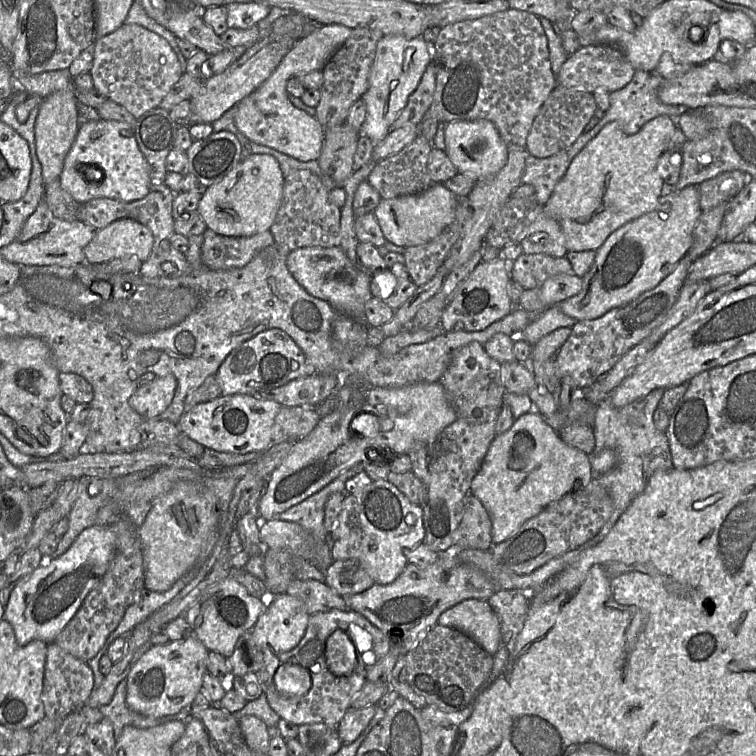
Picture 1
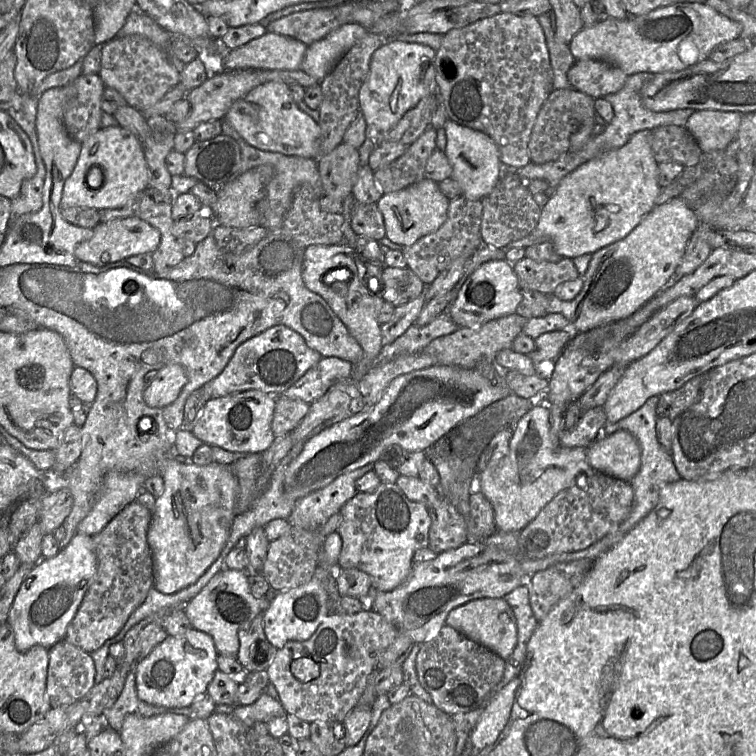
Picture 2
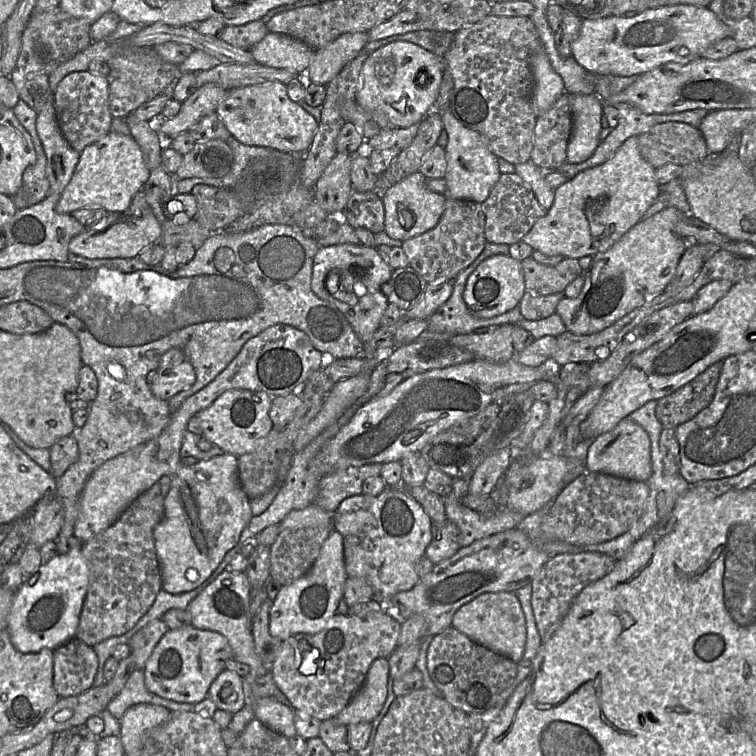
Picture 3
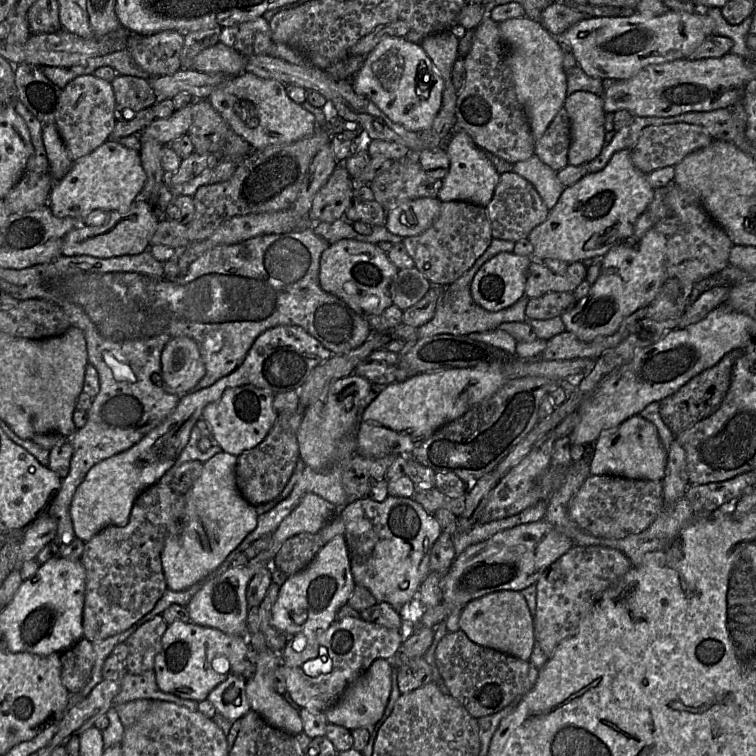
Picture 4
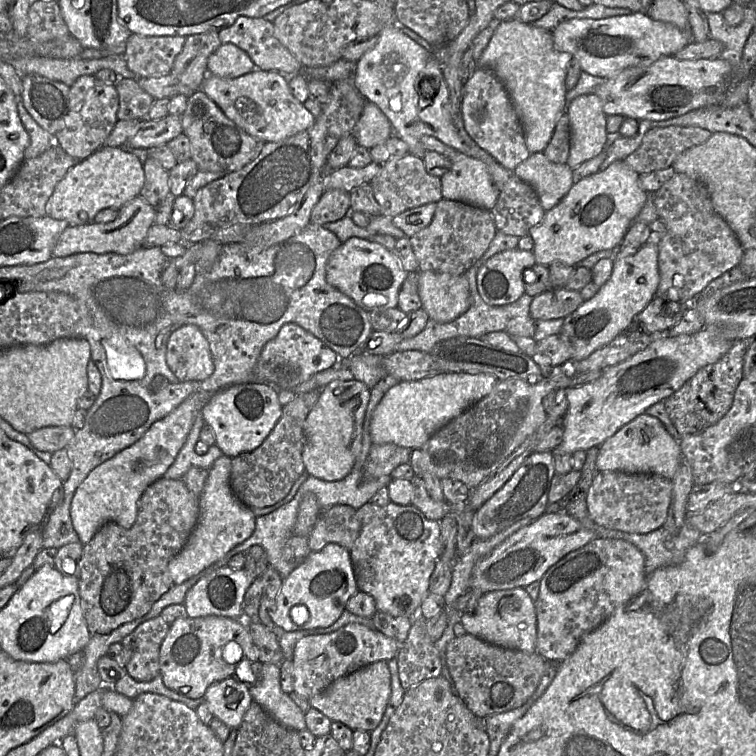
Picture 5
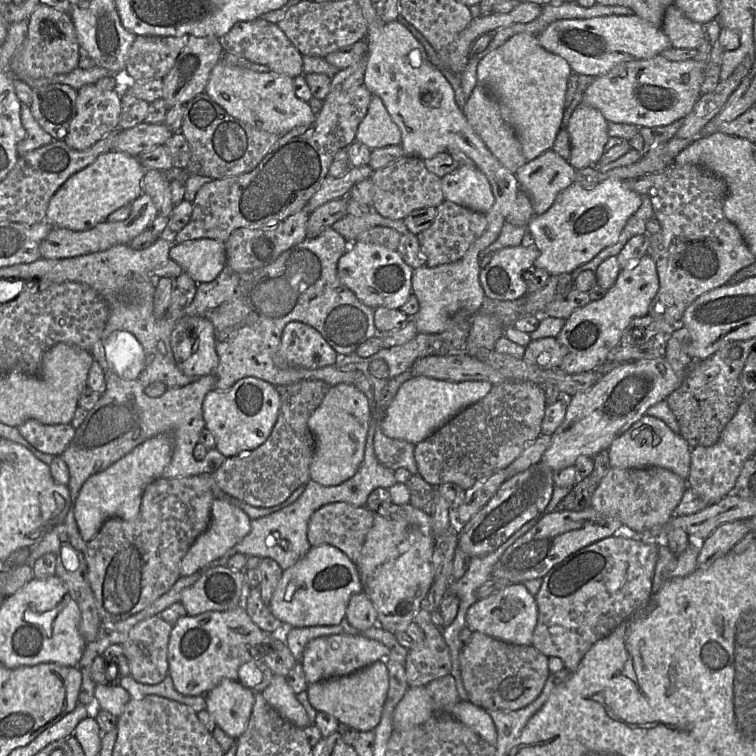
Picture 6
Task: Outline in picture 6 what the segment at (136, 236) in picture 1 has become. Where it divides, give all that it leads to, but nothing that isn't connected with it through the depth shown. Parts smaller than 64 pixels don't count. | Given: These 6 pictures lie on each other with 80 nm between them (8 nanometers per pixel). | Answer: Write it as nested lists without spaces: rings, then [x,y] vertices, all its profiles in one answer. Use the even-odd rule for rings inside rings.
[[[142,193],[130,204],[131,212],[127,219],[117,222],[105,221],[85,231],[73,231],[57,228],[49,232],[40,243],[39,251],[42,259],[65,259],[82,256],[94,252],[101,252],[115,245],[127,245],[132,239],[148,229],[149,224],[157,215],[157,209],[151,197]]]

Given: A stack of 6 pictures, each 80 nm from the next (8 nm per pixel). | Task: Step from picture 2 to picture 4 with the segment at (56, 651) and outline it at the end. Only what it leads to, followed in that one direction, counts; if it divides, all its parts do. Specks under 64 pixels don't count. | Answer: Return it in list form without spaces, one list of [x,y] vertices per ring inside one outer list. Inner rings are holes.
[[[82,638],[60,653],[61,681],[69,693],[80,693],[89,681],[95,653],[92,643]]]

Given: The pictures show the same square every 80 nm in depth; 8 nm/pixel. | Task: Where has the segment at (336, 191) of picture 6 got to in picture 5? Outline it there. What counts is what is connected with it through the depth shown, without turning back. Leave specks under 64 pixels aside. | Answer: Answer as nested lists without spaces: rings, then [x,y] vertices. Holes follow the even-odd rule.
[[[372,161],[363,168],[342,167],[323,175],[325,190],[340,189],[351,192],[354,188],[370,183],[379,173],[383,164]]]

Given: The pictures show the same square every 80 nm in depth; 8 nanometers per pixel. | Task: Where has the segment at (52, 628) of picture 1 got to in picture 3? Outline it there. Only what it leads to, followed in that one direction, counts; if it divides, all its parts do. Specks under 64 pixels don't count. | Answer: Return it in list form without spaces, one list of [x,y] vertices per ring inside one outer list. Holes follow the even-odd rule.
[[[81,548],[56,556],[42,563],[35,574],[25,576],[8,615],[7,630],[13,646],[21,653],[36,653],[44,648],[55,650],[76,638],[89,582],[89,568]]]

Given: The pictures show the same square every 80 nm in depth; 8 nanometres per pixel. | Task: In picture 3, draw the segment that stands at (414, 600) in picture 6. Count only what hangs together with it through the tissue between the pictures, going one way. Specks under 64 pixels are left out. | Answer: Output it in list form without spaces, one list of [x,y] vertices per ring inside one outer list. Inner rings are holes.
[[[387,486],[378,496],[362,493],[349,497],[333,513],[333,528],[343,538],[348,577],[367,581],[379,601],[410,590],[420,580],[416,565],[431,542],[431,526],[423,507],[397,487]]]

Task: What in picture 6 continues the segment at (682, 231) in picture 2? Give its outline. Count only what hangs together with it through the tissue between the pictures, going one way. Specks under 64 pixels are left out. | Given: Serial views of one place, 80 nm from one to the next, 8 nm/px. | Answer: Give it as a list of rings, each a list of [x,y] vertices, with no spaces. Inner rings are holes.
[[[646,254],[631,268],[622,269],[615,284],[603,298],[589,302],[573,312],[556,337],[566,349],[559,366],[568,374],[594,370],[607,360],[609,352],[619,345],[622,335],[631,321],[648,314],[659,290],[659,276],[653,258]]]

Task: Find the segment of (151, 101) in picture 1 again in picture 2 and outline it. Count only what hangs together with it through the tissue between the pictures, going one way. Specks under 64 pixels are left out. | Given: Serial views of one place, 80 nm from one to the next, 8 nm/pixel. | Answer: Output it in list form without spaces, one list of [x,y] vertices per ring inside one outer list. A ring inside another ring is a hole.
[[[140,35],[115,37],[104,43],[98,76],[105,87],[117,90],[127,105],[141,113],[180,82],[179,68],[168,60],[164,51]]]

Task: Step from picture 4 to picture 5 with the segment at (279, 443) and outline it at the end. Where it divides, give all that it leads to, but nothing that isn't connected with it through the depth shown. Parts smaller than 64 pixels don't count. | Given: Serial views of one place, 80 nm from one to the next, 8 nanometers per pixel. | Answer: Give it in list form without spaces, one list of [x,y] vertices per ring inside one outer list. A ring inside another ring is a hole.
[[[320,390],[297,394],[291,402],[282,406],[281,417],[258,448],[232,458],[230,485],[236,497],[246,506],[264,508],[276,504],[290,492],[297,479],[306,471],[302,458],[305,441],[303,426],[318,401]]]

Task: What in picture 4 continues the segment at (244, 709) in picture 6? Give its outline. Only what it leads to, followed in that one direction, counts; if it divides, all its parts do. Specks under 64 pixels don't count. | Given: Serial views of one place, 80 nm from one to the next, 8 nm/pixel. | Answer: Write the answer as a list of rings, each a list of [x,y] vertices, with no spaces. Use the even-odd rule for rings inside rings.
[[[230,674],[210,691],[207,700],[228,720],[234,722],[241,719],[250,710],[245,683],[241,676]]]

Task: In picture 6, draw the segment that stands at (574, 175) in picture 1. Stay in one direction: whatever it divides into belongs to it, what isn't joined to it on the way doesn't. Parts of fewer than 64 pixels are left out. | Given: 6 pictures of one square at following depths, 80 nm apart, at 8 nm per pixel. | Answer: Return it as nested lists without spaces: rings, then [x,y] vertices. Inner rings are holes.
[[[608,178],[592,189],[585,189],[578,184],[572,184],[562,191],[551,208],[535,215],[528,225],[528,231],[533,235],[535,245],[540,251],[534,262],[534,268],[546,270],[550,275],[572,273],[578,266],[589,262],[608,246],[615,244],[629,218],[640,208],[643,196],[629,189],[624,180]]]

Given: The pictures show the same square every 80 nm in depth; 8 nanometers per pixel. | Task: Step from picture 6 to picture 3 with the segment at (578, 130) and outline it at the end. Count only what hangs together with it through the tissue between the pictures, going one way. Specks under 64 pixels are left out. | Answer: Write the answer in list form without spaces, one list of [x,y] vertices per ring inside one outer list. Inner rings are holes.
[[[570,94],[572,132],[567,147],[567,162],[578,164],[589,159],[600,143],[603,101],[595,94]]]

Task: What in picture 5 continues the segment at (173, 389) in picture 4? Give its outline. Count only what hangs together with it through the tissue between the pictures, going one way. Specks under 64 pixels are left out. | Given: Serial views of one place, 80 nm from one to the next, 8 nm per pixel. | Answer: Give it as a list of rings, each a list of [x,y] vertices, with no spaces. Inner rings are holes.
[[[192,324],[181,326],[170,335],[166,362],[179,382],[202,382],[214,371],[208,341]]]

